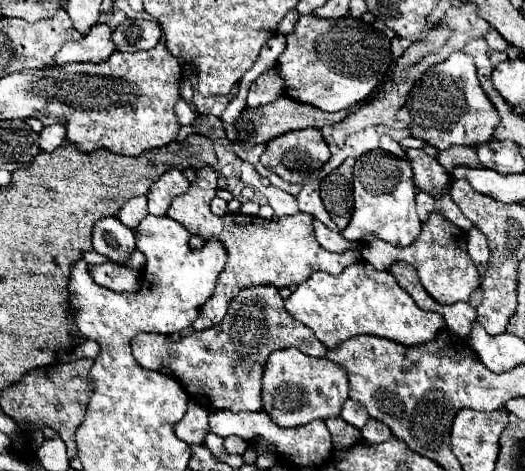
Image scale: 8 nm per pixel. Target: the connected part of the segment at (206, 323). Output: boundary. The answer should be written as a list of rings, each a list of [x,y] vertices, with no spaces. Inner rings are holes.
[[[212,166],[198,168],[196,180],[192,184],[180,170],[170,170],[170,172],[164,172],[164,176],[160,176],[150,186],[150,190],[146,194],[150,214],[154,214],[154,216],[168,214],[172,220],[182,224],[190,234],[202,236],[204,240],[220,240],[228,254],[228,262],[218,276],[214,294],[210,296],[210,300],[206,300],[206,304],[200,308],[198,318],[192,322],[194,330],[206,330],[206,328],[222,322],[222,318],[226,316],[228,304],[244,288],[260,286],[260,284],[270,284],[276,288],[292,288],[292,286],[300,286],[302,282],[306,282],[310,278],[310,274],[316,270],[338,276],[346,266],[362,260],[362,256],[360,256],[360,252],[356,252],[356,248],[352,248],[348,252],[340,252],[340,254],[332,254],[332,252],[324,250],[318,244],[318,240],[314,238],[314,228],[312,228],[314,218],[306,212],[282,216],[276,222],[241,213],[214,216],[210,212],[210,200],[214,198],[216,182],[218,182],[218,172]],[[188,184],[190,184],[190,190],[186,192]],[[166,208],[168,208],[168,212],[166,212]]]

